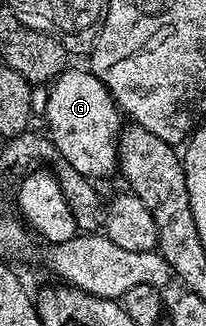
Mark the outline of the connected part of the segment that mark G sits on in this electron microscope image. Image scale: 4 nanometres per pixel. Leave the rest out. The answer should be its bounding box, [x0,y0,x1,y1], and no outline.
[45,67,123,178]

